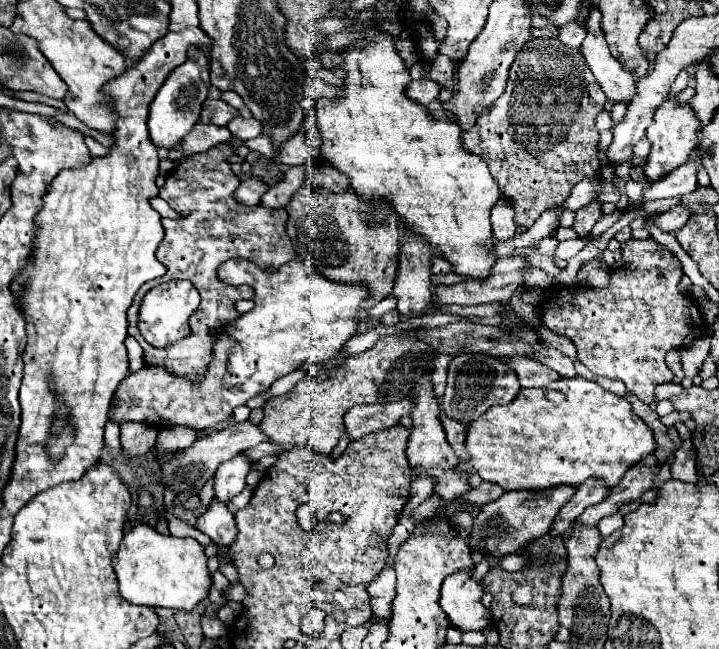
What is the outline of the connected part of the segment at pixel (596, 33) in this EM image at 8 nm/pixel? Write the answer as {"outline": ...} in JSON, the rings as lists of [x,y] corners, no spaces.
{"outline":[[[590,4],[586,20],[586,38],[582,42],[582,54],[592,70],[594,78],[602,86],[604,94],[612,102],[630,102],[636,92],[634,76],[624,68],[624,64],[612,56],[604,32],[600,28],[600,10],[596,4]]]}

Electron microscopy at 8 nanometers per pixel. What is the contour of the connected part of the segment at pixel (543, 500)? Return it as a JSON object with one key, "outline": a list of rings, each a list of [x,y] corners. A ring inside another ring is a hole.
{"outline":[[[556,486],[556,488],[546,488],[546,490],[510,490],[510,492],[504,492],[498,500],[488,502],[478,510],[468,544],[478,548],[480,552],[488,550],[496,556],[516,554],[528,542],[532,542],[534,538],[540,538],[542,534],[546,534],[550,530],[556,514],[572,498],[574,492],[576,492],[576,488],[572,488],[572,486]]]}

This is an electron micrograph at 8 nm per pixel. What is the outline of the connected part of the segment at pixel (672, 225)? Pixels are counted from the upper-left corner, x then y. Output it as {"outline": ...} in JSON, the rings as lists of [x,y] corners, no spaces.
{"outline":[[[678,205],[669,211],[654,215],[654,217],[652,216],[651,219],[654,222],[654,225],[662,231],[673,232],[682,228],[691,215],[691,208],[684,205]]]}

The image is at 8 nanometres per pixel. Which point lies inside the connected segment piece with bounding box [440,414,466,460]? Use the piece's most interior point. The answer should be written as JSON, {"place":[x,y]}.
{"place":[455,433]}

